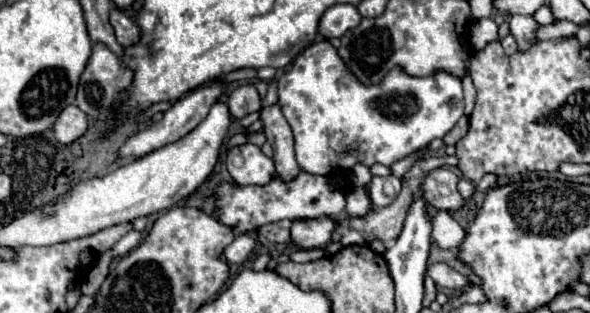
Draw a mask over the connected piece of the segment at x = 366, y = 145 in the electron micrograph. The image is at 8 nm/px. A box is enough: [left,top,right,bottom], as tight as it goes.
[278,40,464,176]

